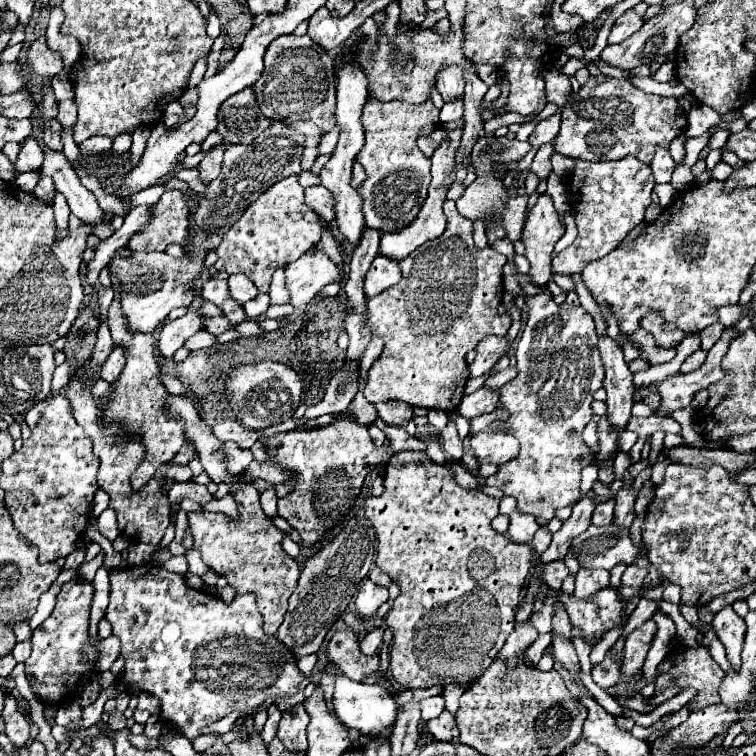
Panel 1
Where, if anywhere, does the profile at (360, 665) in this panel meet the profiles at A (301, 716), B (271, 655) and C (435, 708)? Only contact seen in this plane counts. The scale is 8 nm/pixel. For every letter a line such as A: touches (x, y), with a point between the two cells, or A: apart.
A: apart
B: apart
C: apart

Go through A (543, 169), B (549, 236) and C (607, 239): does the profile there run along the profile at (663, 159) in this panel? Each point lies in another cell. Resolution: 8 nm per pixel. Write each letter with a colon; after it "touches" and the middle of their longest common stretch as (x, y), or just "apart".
A: apart
B: apart
C: touches (652, 173)

